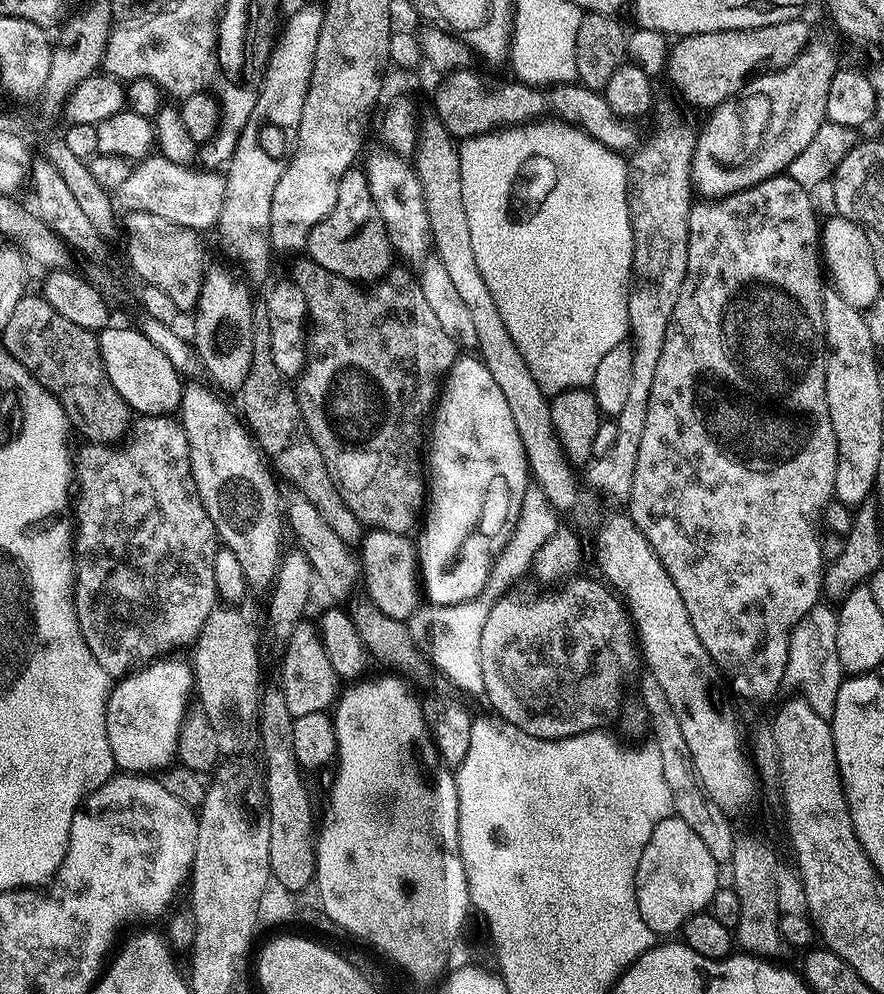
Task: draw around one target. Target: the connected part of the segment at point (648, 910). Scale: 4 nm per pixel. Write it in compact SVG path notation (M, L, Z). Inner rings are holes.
M675 814L663 819L654 828L654 834L650 834L650 842L646 842L646 850L642 850L642 862L638 862L636 901L642 914L642 922L646 922L646 926L650 926L650 930L660 938L667 937L664 936L667 932L679 933L690 917L705 911L711 905L715 892L722 887L720 872L721 865L716 863L710 850L706 850L702 838L694 834L688 823Z

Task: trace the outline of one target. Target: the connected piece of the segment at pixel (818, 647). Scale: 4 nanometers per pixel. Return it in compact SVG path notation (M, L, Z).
M821 602L811 608L793 630L785 679L789 685L792 683L796 688L804 688L803 697L814 706L818 718L831 721L838 702L838 690L846 673L838 656L838 612L835 607L827 608L826 604Z

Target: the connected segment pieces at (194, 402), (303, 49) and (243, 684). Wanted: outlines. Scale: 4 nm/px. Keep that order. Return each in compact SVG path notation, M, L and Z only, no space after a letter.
M202 383L183 385L178 409L179 422L190 442L192 473L200 491L200 500L214 522L223 547L238 554L245 585L249 589L268 590L276 583L285 547L284 534L286 536L282 494L280 496L276 489L277 477L241 417L239 420L227 404Z
M318 3L298 9L289 18L288 25L285 28L283 25L268 58L268 67L264 69L264 80L260 83L254 110L240 131L232 159L226 165L226 188L230 195L224 201L218 228L228 235L242 254L256 280L267 278L274 257L270 238L270 202L274 198L274 186L278 186L278 178L282 178L296 149L304 96L312 81L312 63L323 21L324 9Z
M217 606L206 618L195 648L194 682L202 715L214 726L221 753L236 752L248 736L248 724L257 723L262 705L260 636L236 606Z

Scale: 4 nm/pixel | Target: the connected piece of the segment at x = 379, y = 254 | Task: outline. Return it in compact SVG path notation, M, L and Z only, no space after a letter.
M363 167L348 169L338 188L338 202L334 210L318 226L314 226L306 252L312 255L309 256L311 263L353 282L376 282L388 275L394 264L392 243L382 222L382 214L378 214L378 206L374 206L368 174Z

